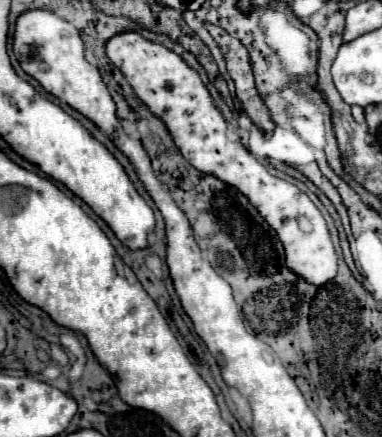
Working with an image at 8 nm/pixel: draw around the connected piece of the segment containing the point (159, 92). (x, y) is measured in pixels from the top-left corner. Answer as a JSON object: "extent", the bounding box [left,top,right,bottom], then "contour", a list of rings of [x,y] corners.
{"extent":[106,32,338,286],"contour":[[[134,32],[114,36],[106,44],[106,56],[124,74],[124,78],[134,88],[136,96],[148,106],[148,110],[166,124],[180,154],[196,170],[212,174],[222,182],[238,188],[260,212],[260,216],[276,230],[284,246],[286,266],[294,274],[314,286],[322,286],[336,276],[338,256],[334,252],[334,244],[320,210],[294,184],[272,176],[242,146],[240,140],[228,138],[228,124],[222,118],[220,110],[214,106],[210,92],[202,84],[200,76],[190,66],[186,66],[178,54],[160,44],[148,42]]]}

